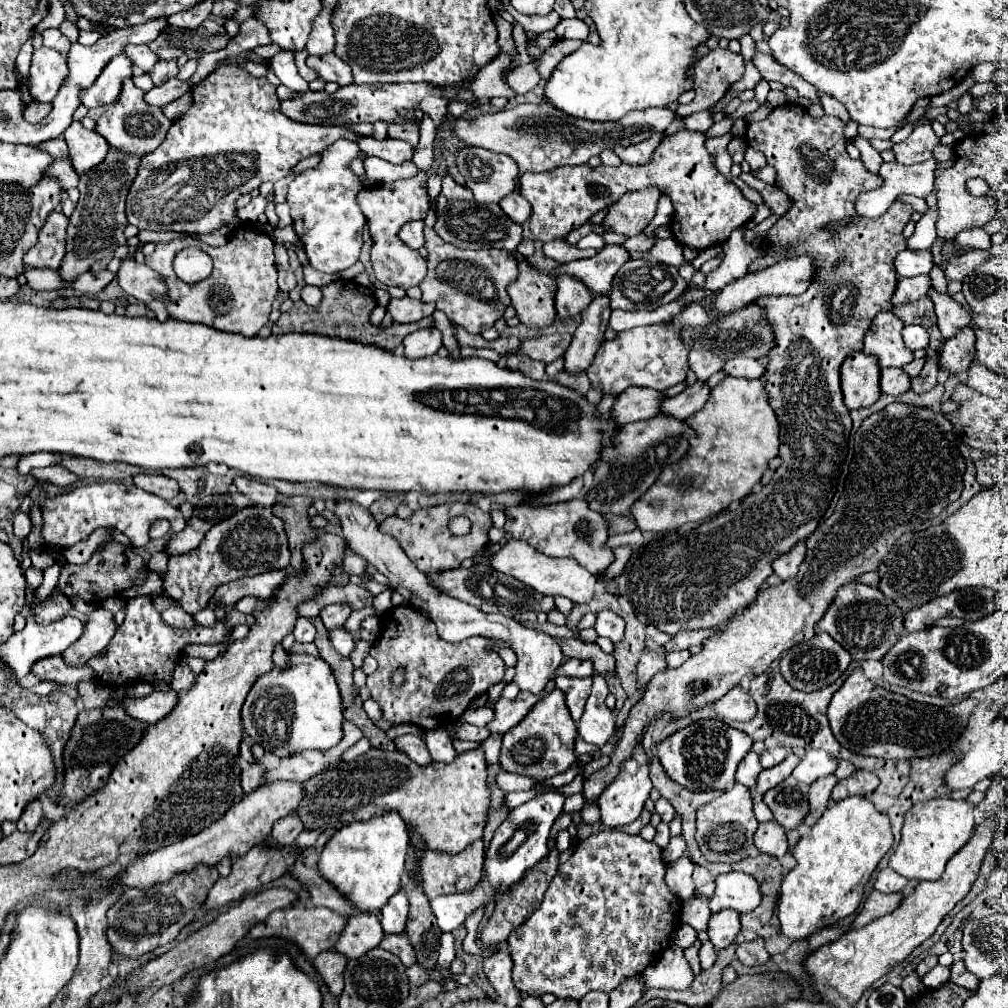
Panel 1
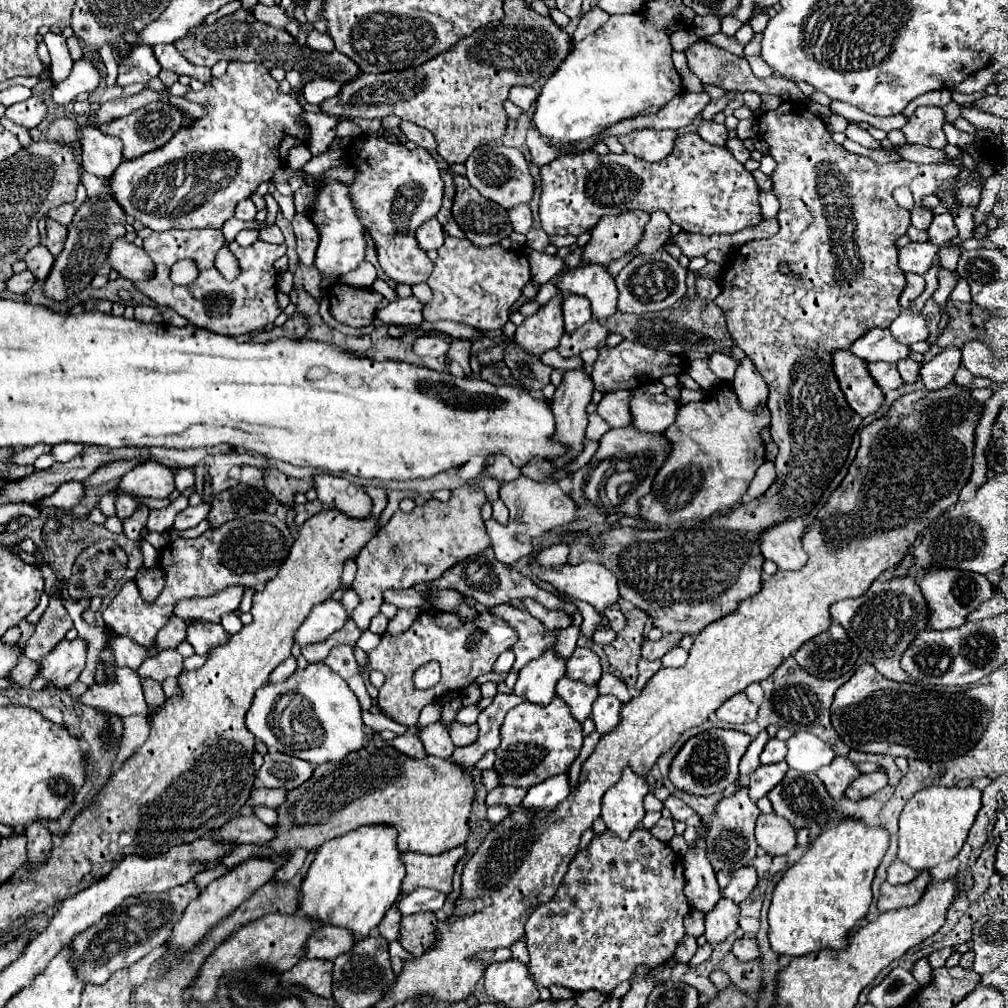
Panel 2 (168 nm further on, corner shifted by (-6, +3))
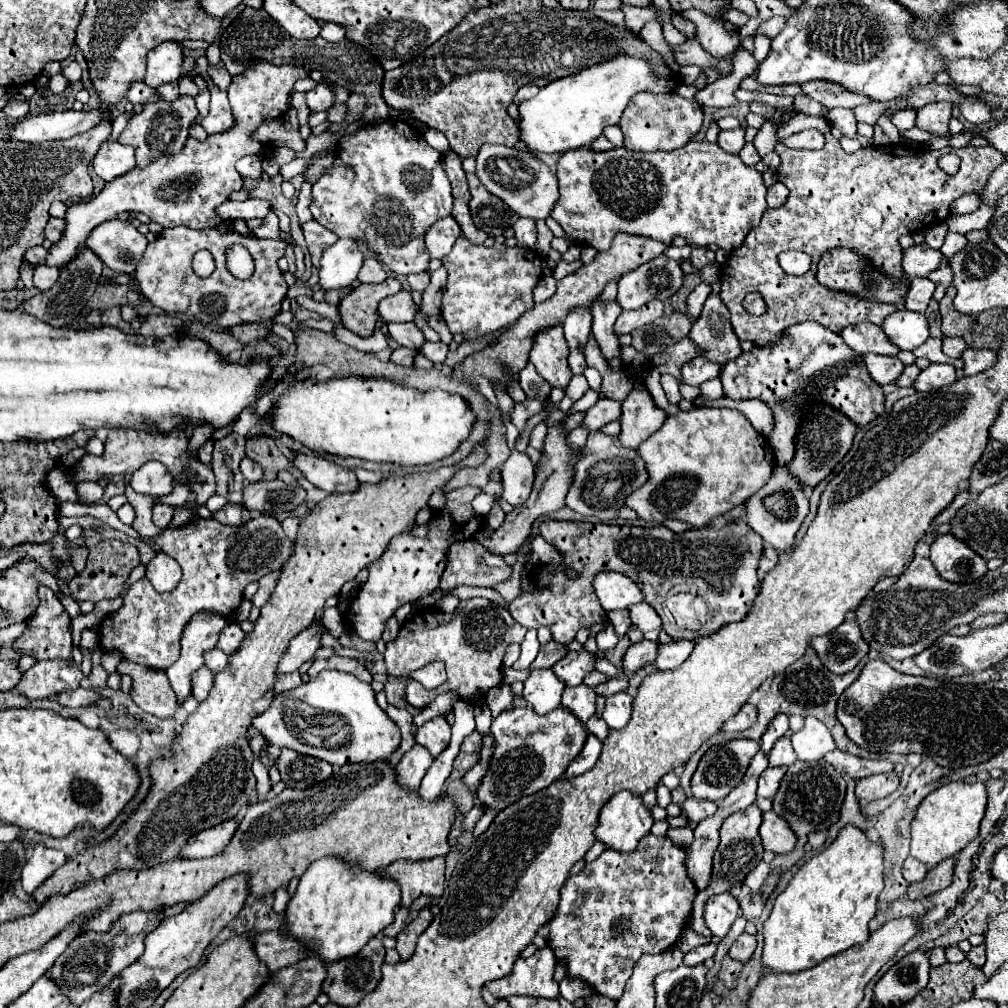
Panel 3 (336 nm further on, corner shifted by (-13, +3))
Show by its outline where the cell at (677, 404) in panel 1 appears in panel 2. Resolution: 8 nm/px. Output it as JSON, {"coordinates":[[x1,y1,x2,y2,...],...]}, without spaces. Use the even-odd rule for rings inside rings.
{"coordinates":[[633,390,633,426,643,432,665,432,681,408,681,402,667,394,645,394]]}

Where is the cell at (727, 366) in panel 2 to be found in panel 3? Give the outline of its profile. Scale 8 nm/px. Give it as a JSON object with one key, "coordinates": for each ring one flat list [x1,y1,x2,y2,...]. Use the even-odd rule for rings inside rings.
{"coordinates":[[694,358,682,366,680,380,682,380,682,384,700,386,702,382,706,382,710,378,716,378,718,372,720,372,720,364,708,364,708,360]]}

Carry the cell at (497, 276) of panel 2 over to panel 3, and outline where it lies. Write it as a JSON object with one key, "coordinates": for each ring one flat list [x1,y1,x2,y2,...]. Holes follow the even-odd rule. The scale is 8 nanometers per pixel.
{"coordinates":[[460,236,442,264,448,270,448,284,442,296,442,318,448,330,452,334,462,334,464,340,510,328,524,312,534,308,532,290,542,276,542,258,534,250,506,248,504,244,486,248]]}

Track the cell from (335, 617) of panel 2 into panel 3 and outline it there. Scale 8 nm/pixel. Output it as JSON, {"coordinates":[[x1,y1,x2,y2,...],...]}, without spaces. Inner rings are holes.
{"coordinates":[[316,624,308,626,304,632,296,634,290,640,288,650,278,660,276,674,296,672,306,660,310,660,314,656,314,652,320,648,320,634,322,634,322,628,318,628]]}

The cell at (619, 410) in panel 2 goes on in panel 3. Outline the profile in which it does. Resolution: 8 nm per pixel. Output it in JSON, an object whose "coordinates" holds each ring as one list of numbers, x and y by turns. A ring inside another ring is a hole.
{"coordinates":[[600,398,592,408,588,408,584,412,584,420,582,420,582,428,586,430,600,430,604,424,618,420,620,418,620,402,610,400,610,398]]}

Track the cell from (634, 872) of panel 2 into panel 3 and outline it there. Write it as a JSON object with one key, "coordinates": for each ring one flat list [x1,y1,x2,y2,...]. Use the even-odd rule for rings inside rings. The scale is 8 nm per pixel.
{"coordinates":[[648,834,640,840,636,852,620,856,620,852,604,850,592,864,586,864,580,874,564,882,558,912,548,922,550,948,556,952,556,958,566,964,568,976,580,976,592,984,598,994,618,1000,640,956,664,952,678,940,682,926,692,914,694,896,696,886,688,880,684,868,684,848,676,846,666,836]]}

